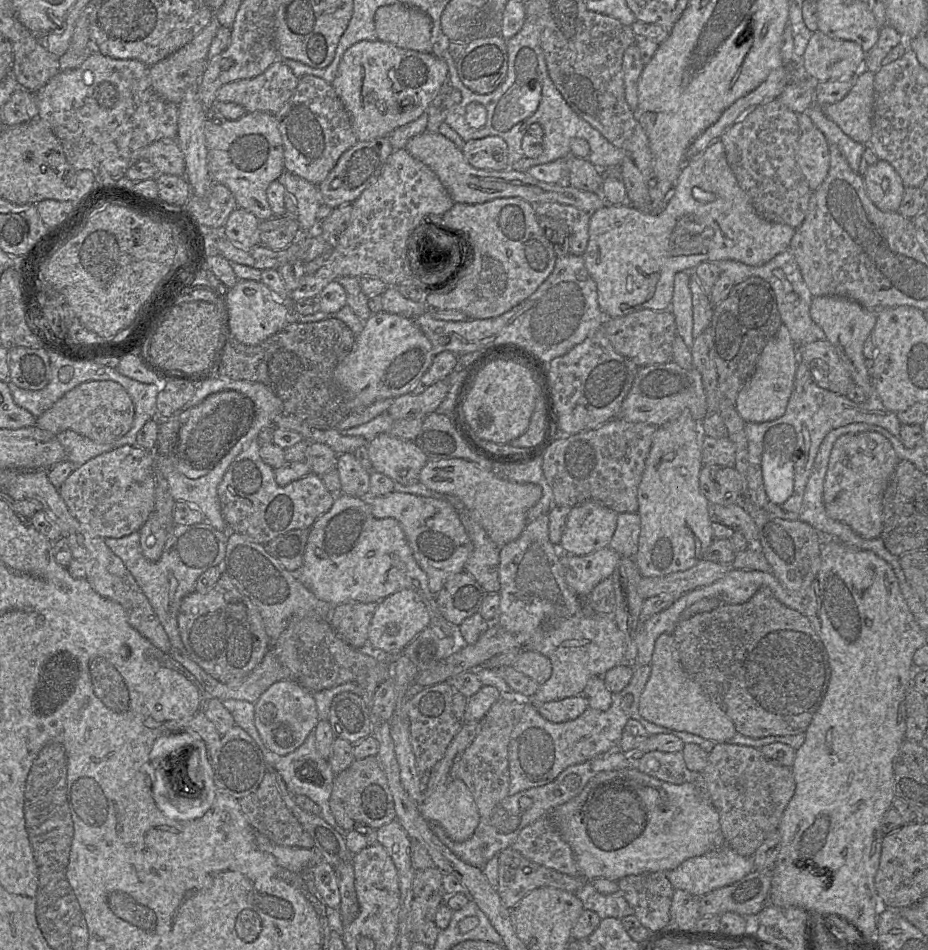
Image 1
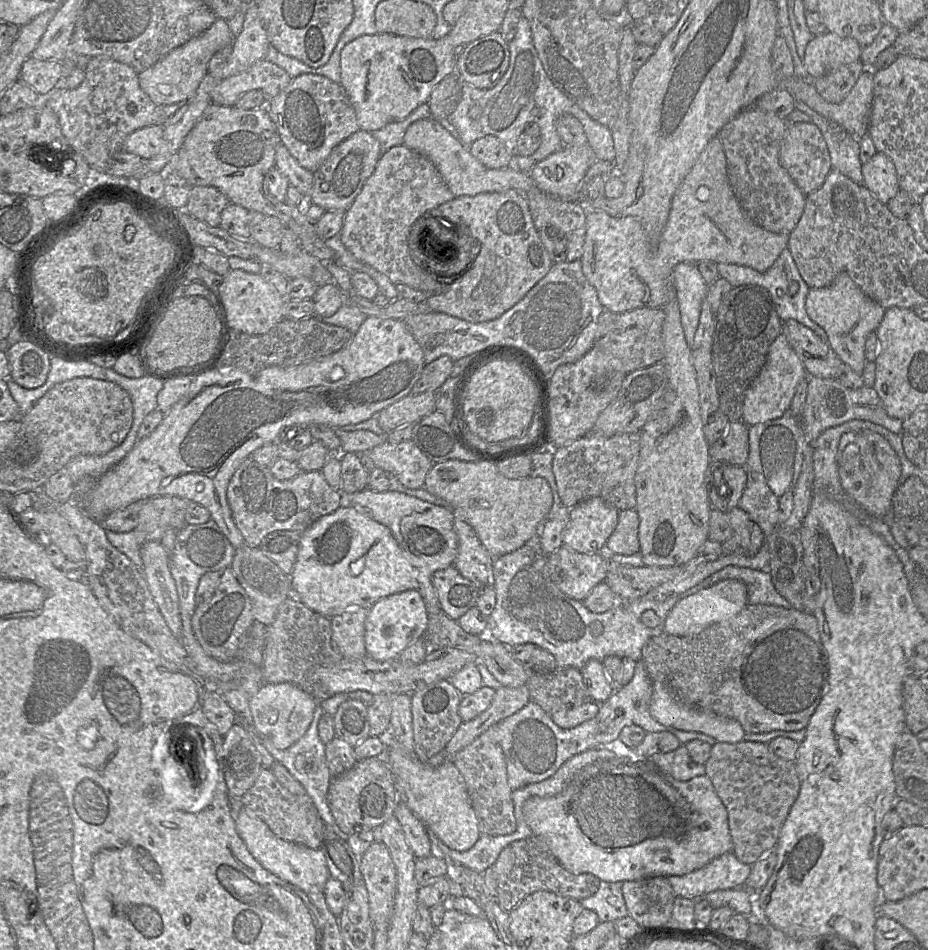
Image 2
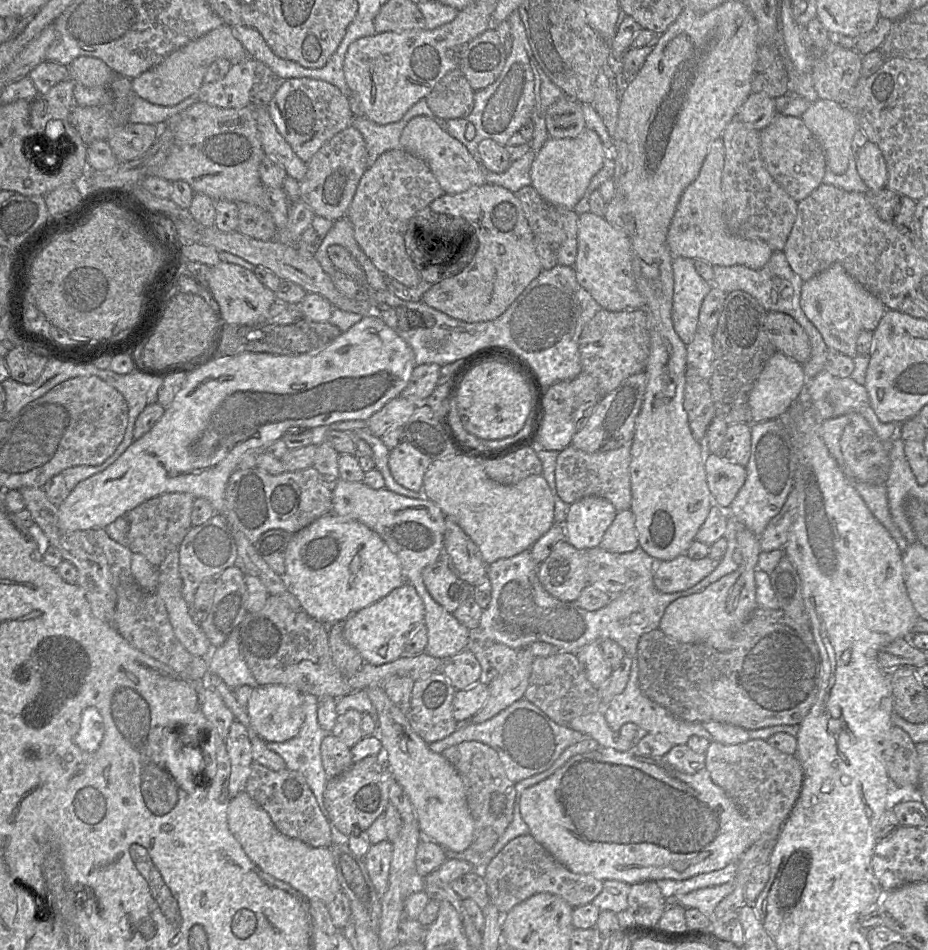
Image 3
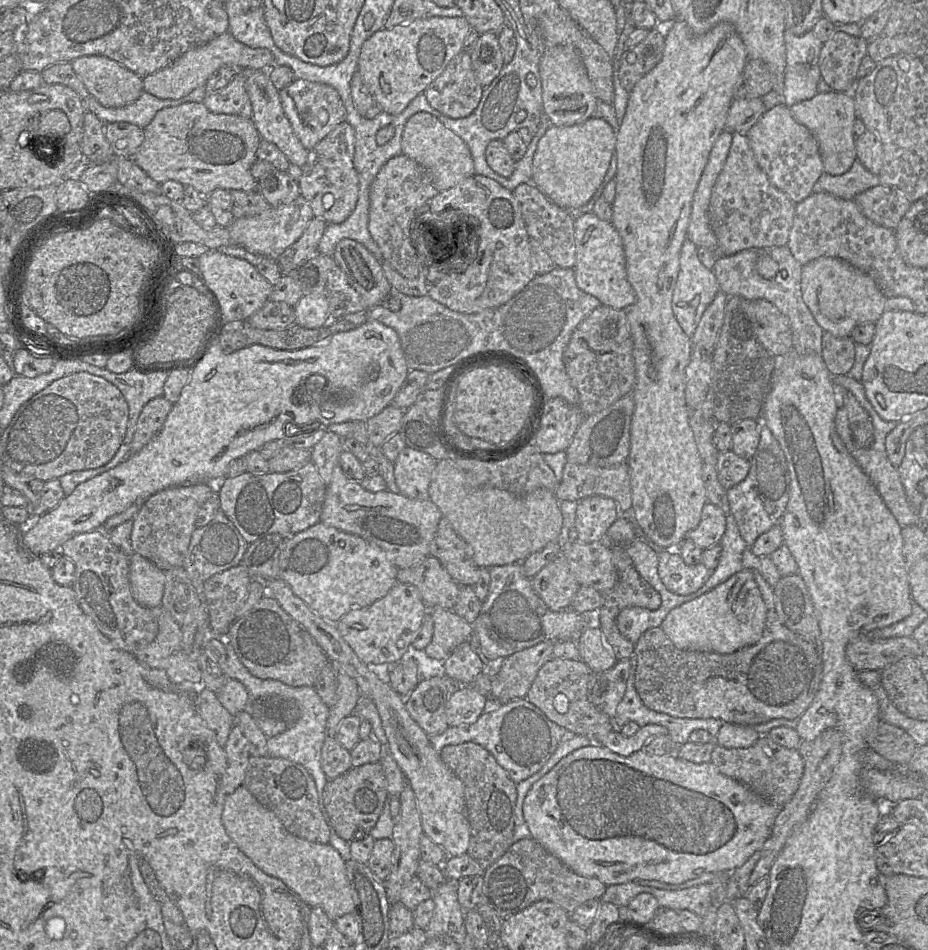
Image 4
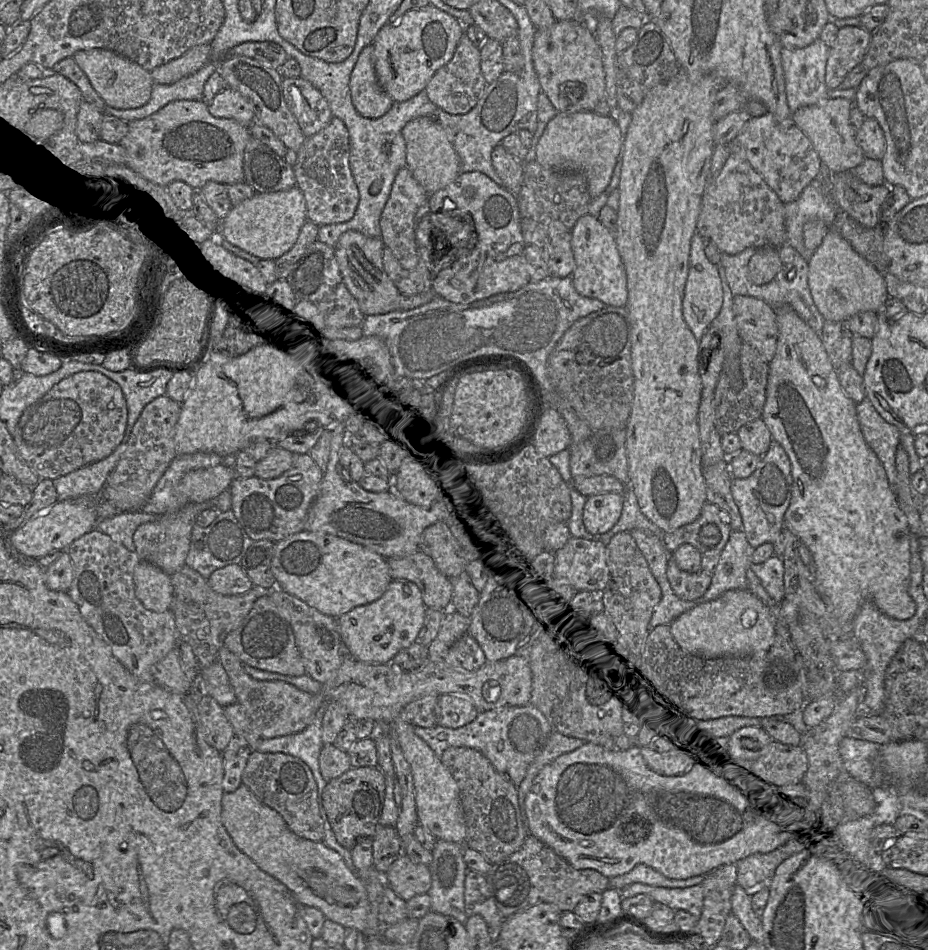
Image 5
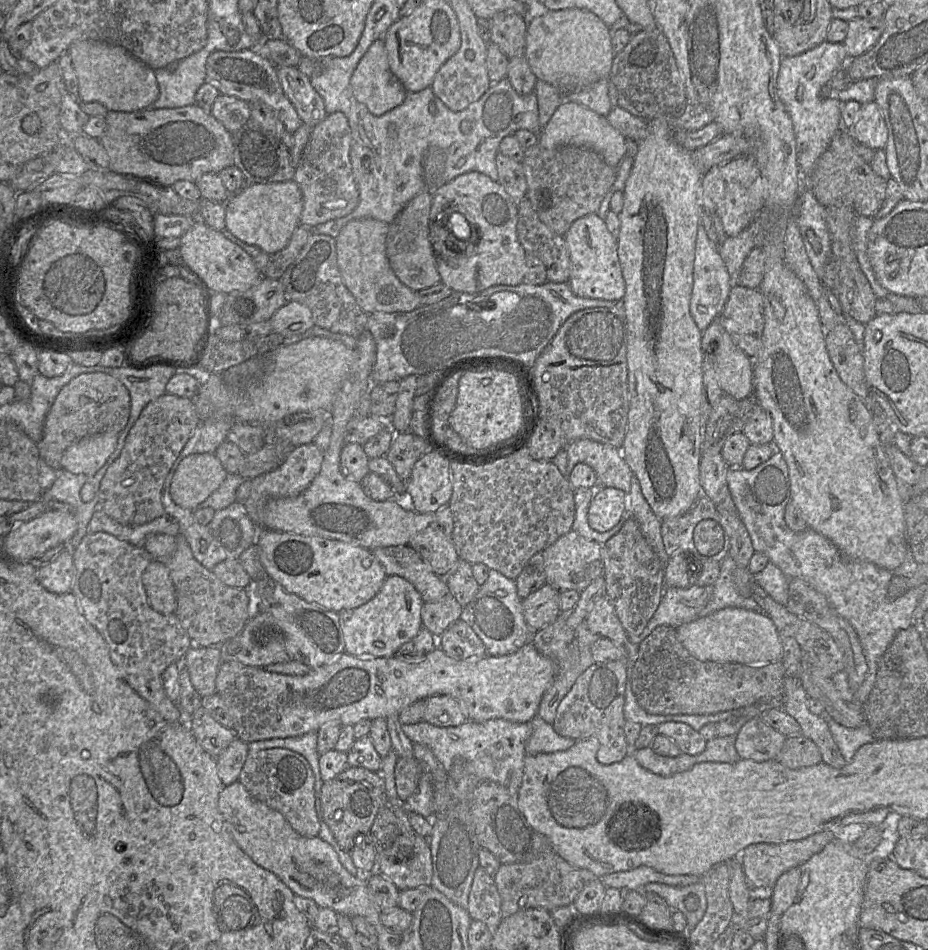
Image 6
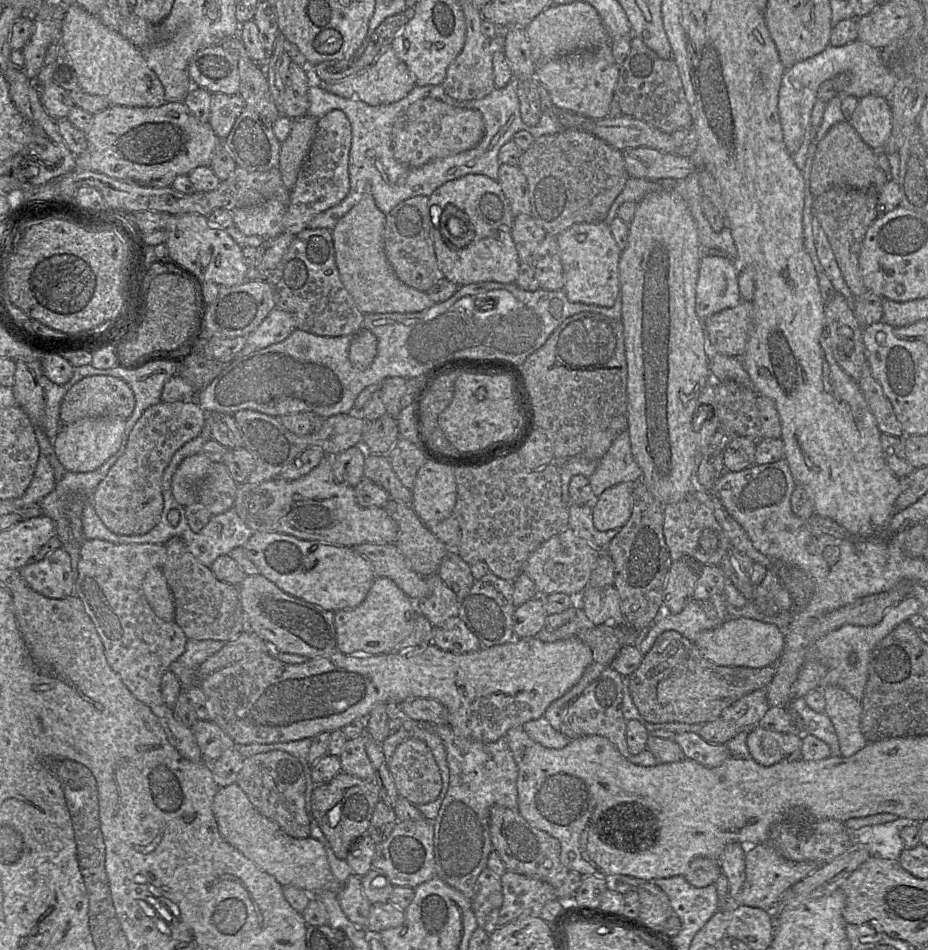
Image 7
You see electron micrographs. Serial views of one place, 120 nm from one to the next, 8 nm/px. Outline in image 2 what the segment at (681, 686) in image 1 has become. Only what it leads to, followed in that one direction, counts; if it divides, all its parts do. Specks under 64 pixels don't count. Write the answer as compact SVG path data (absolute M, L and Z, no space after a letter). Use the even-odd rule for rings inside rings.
M652 682L649 710L651 716L665 726L701 732L713 737L716 742L737 743L744 740L746 734L735 719L679 702L669 687L661 682Z

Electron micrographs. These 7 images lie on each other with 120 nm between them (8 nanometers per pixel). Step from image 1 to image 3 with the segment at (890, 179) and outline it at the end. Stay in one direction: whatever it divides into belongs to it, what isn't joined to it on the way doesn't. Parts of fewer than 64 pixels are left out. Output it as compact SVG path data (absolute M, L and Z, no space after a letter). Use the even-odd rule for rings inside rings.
M867 141L856 155L856 165L861 179L875 192L887 188L888 171L880 148L873 142Z

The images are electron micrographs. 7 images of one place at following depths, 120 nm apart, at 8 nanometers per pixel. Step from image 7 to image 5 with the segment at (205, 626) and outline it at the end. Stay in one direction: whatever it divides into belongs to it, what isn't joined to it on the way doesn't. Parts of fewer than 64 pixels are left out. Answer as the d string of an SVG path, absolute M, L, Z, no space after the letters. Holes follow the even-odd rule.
M188 565L183 566L179 571L171 575L171 582L174 589L174 596L184 601L198 603L202 606L210 624L212 640L215 646L222 646L225 636L240 625L250 612L255 601L261 596L268 595L267 589L255 586L248 592L240 595L219 594L209 586L207 579Z

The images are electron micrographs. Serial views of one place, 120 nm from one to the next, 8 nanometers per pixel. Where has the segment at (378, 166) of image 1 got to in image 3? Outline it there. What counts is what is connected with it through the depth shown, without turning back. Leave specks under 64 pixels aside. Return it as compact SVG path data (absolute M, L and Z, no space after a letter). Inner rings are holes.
M351 125L325 142L307 163L307 172L300 181L300 200L315 215L336 221L346 215L367 169L364 138L360 131Z

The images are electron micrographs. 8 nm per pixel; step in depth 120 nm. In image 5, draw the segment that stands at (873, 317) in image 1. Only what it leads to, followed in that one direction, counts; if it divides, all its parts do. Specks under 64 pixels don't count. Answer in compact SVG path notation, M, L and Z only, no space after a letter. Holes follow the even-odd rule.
M835 228L808 260L808 285L819 312L825 320L834 322L845 322L859 312L879 312L889 297L883 276Z

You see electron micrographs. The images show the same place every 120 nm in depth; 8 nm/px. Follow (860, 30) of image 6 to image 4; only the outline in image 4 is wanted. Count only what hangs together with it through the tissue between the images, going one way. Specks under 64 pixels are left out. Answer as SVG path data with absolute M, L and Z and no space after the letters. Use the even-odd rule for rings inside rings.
M835 30L823 43L819 56L822 79L834 92L851 92L863 57L867 54L868 41Z

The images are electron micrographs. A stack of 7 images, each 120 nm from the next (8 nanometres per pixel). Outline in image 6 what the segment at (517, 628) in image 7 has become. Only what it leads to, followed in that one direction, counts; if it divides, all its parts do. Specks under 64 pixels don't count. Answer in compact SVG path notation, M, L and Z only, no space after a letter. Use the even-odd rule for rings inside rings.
M545 583L522 600L524 619L533 630L553 623L561 614L560 591Z

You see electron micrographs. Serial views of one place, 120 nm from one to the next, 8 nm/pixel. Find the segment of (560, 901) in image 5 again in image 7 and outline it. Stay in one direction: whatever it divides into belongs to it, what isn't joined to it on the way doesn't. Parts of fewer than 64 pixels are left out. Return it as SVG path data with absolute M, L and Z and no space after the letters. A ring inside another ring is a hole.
M507 870L500 881L503 903L497 920L498 927L520 917L540 917L546 903L558 899L554 888L542 880Z

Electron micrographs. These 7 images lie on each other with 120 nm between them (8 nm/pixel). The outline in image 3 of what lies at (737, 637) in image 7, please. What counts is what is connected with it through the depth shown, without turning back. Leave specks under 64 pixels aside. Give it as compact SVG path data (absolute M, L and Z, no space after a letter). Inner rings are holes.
M738 524L736 538L737 548L741 550L743 556L742 563L739 565L738 569L710 584L702 591L686 597L681 597L672 602L666 608L659 625L659 628L666 636L680 643L705 643L721 652L732 648L733 634L744 625L752 612L757 608L754 575L757 568L758 557L761 553L759 536L756 536L741 524Z

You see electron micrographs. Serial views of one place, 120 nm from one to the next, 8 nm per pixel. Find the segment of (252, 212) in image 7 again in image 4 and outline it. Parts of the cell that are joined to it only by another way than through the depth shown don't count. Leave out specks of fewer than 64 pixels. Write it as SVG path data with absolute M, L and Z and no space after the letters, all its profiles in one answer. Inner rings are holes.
M299 195L289 204L270 207L257 215L234 219L227 228L236 245L244 247L251 253L277 259L285 249L300 238L313 217L309 203Z

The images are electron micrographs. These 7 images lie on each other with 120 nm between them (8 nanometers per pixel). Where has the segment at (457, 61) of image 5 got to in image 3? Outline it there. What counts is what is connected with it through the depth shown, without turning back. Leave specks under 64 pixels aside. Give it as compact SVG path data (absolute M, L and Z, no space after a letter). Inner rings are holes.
M456 67L435 85L426 101L434 115L441 119L466 118L474 107L474 92Z

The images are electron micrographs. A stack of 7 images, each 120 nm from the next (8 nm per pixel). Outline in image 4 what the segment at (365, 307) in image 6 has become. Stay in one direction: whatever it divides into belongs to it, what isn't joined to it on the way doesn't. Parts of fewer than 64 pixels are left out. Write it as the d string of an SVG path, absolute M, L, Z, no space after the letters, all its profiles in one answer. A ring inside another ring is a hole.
M342 239L335 247L333 258L367 309L383 303L390 296L392 287L381 263L362 244Z

